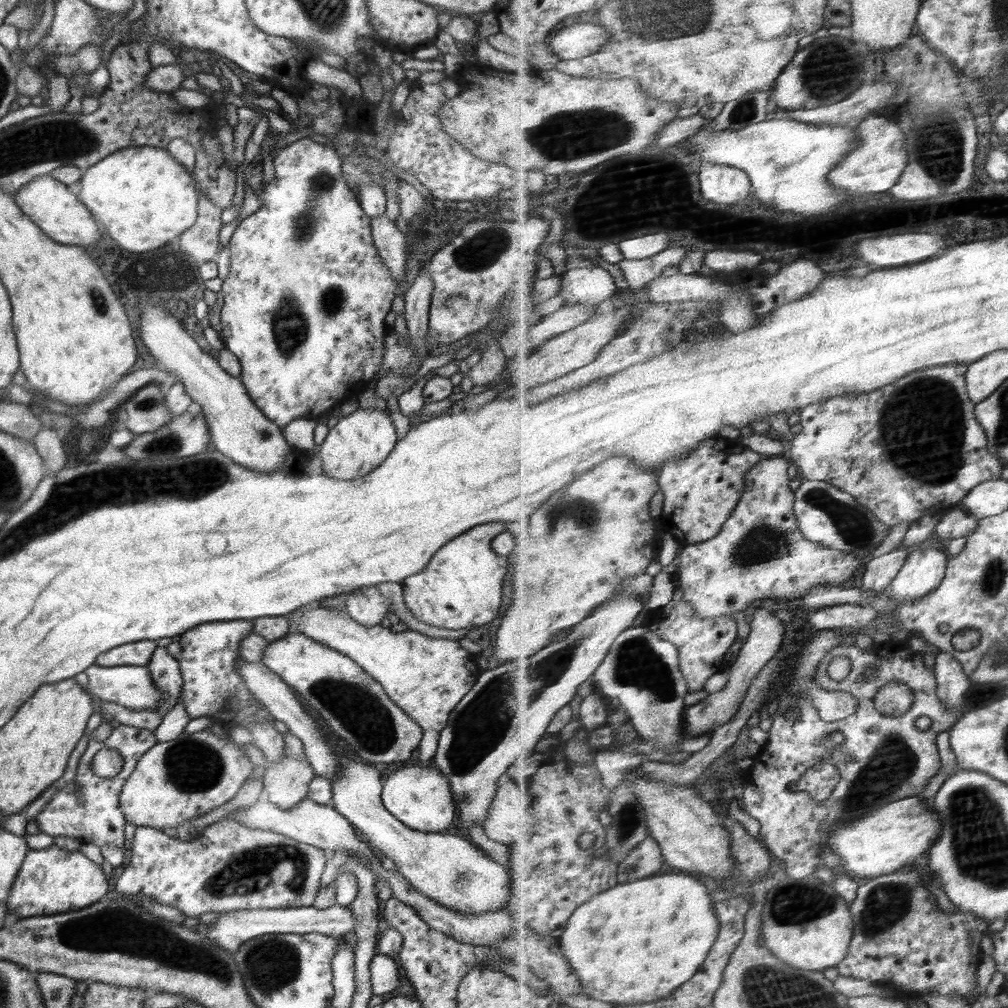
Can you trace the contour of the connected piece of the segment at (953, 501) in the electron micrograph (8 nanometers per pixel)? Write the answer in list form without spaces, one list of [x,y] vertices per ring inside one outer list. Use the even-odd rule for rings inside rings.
[[[970,363],[946,364],[938,368],[926,368],[920,372],[914,372],[906,378],[902,378],[896,384],[890,384],[878,392],[866,392],[866,394],[838,396],[834,399],[826,399],[812,404],[810,408],[804,408],[800,411],[798,419],[801,422],[803,430],[795,436],[792,442],[792,463],[798,466],[799,474],[803,481],[824,480],[834,486],[857,496],[861,503],[871,509],[876,517],[883,523],[889,524],[890,528],[907,520],[908,522],[919,521],[924,516],[940,515],[954,513],[955,509],[963,509],[966,497],[980,484],[990,482],[991,480],[1002,479],[1002,472],[1007,463],[1002,461],[1000,456],[990,452],[989,436],[982,422],[978,420],[977,405],[970,400],[968,396],[969,385],[967,377],[969,376]]]

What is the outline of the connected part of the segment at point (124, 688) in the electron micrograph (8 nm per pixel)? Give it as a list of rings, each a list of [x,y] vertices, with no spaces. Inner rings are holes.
[[[92,664],[85,670],[88,676],[88,693],[98,696],[106,702],[114,702],[132,708],[134,710],[152,710],[158,708],[162,702],[162,691],[152,681],[148,667],[142,666],[113,666],[103,667],[102,665]]]

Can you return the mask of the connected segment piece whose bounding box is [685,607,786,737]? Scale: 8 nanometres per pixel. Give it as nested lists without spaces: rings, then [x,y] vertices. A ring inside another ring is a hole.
[[[762,607],[755,611],[750,635],[739,654],[739,658],[734,666],[730,667],[732,676],[730,676],[730,682],[726,684],[726,688],[711,694],[706,700],[700,701],[696,706],[688,707],[685,718],[686,731],[689,732],[690,737],[714,733],[722,725],[734,720],[735,716],[740,712],[746,697],[748,697],[750,687],[752,687],[752,683],[758,677],[758,673],[768,665],[772,658],[780,653],[782,646],[784,646],[784,640],[786,640],[786,626],[784,626],[784,621],[772,610],[777,610],[777,608]]]

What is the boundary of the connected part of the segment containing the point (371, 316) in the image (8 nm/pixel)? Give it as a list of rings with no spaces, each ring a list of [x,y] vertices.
[[[308,137],[282,148],[274,158],[276,169],[274,180],[264,183],[262,193],[258,195],[261,202],[259,210],[240,222],[229,242],[231,251],[229,273],[221,287],[224,292],[224,304],[220,308],[223,344],[238,358],[241,367],[239,379],[246,388],[252,403],[281,430],[292,420],[311,418],[312,408],[323,398],[332,399],[336,404],[348,397],[360,396],[373,380],[375,372],[381,368],[382,357],[386,351],[384,335],[388,333],[389,327],[384,318],[391,310],[398,283],[394,282],[386,264],[376,252],[371,235],[371,218],[368,218],[362,210],[356,194],[347,185],[347,179],[342,175],[342,164],[342,151],[334,149],[332,145],[314,142]]]

